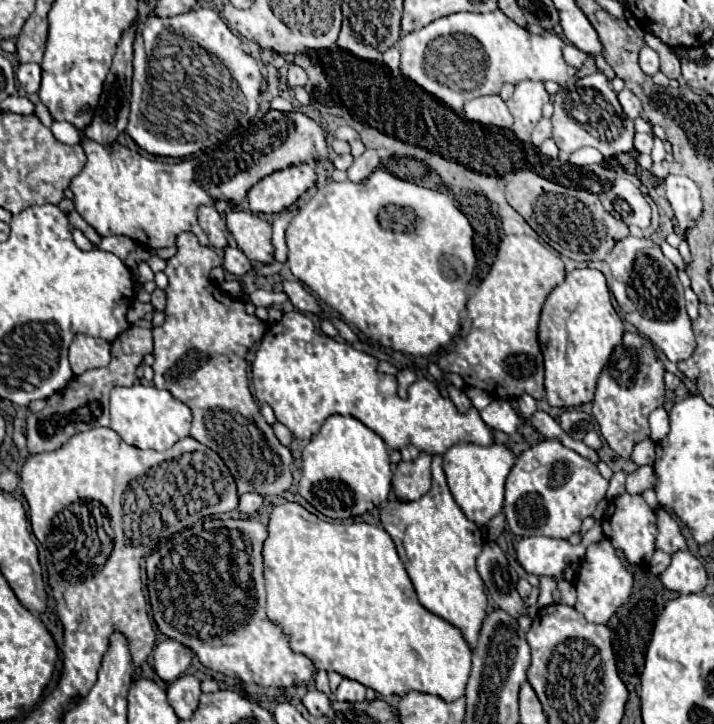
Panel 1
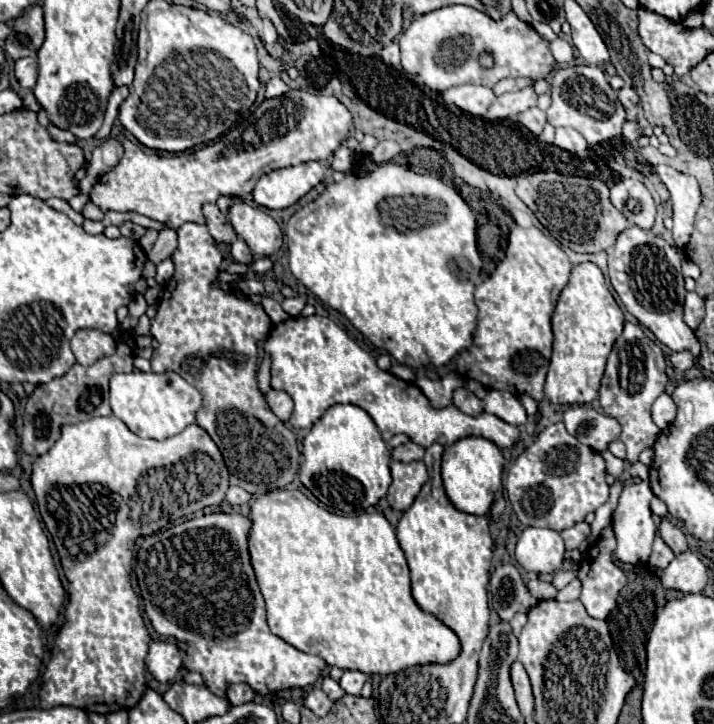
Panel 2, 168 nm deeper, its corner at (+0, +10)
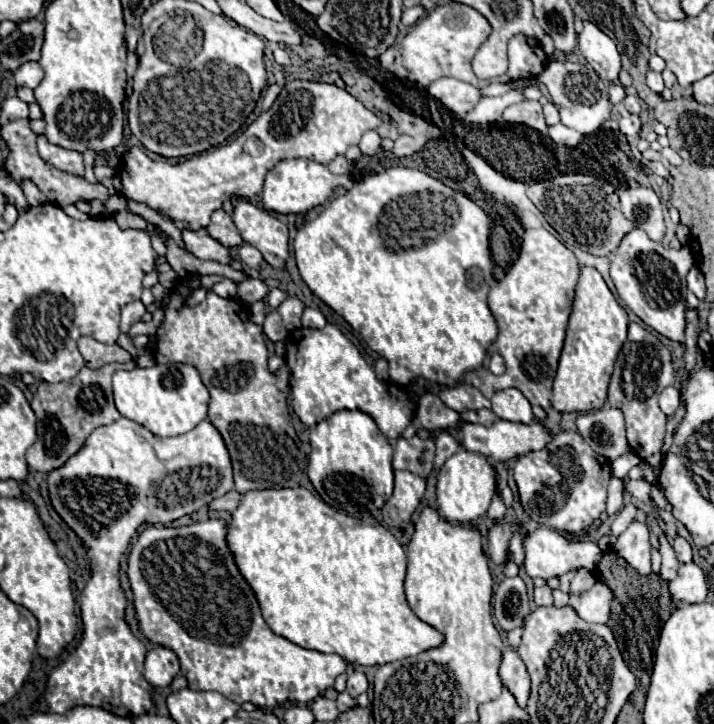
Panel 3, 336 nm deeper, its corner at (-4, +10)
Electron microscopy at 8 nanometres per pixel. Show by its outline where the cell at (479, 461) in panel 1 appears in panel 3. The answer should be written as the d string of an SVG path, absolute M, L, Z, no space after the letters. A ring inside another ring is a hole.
M460 449L442 465L436 483L436 503L442 517L454 523L472 523L486 515L490 501L496 493L496 469L488 457Z

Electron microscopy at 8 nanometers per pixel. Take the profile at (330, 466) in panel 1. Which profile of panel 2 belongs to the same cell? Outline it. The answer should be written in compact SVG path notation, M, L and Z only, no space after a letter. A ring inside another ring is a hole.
M332 405L308 431L308 435L302 441L302 453L304 453L304 463L300 465L300 481L302 485L326 507L340 509L344 513L352 511L364 511L368 507L374 507L390 487L390 451L386 443L382 441L382 435L372 421L372 417L356 407L356 405Z

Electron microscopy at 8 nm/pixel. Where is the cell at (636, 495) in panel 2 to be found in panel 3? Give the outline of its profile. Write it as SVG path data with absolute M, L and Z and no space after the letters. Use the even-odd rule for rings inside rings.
M634 519L614 543L614 551L622 559L626 559L626 563L630 563L638 573L648 575L650 573L650 553L652 553L648 523Z

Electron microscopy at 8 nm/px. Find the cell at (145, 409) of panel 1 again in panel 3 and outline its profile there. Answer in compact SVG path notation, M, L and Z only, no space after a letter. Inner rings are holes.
M170 363L154 365L150 369L132 369L114 373L114 401L116 409L158 437L172 437L194 429L206 419L208 411L208 389L200 381L200 375L190 365ZM170 373L170 385L168 385Z

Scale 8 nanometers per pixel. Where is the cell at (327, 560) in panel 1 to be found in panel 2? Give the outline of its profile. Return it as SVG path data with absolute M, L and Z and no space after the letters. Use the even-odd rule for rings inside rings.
M278 489L270 491L262 497L256 497L252 503L252 527L248 533L248 551L250 551L250 561L256 573L258 587L264 595L266 601L266 611L268 611L268 627L274 635L290 643L292 647L310 653L310 655L320 655L330 667L336 665L340 669L356 669L362 673L378 673L378 675L388 675L402 671L412 665L424 665L424 663L448 663L458 657L460 653L460 641L452 629L448 629L442 621L438 621L434 615L424 613L416 601L412 599L412 589L410 589L410 571L406 565L404 551L398 545L396 531L394 527L386 521L382 513L360 513L356 517L344 517L344 515L334 515L328 513L324 507L316 505L312 499L308 499L304 493L298 489Z

